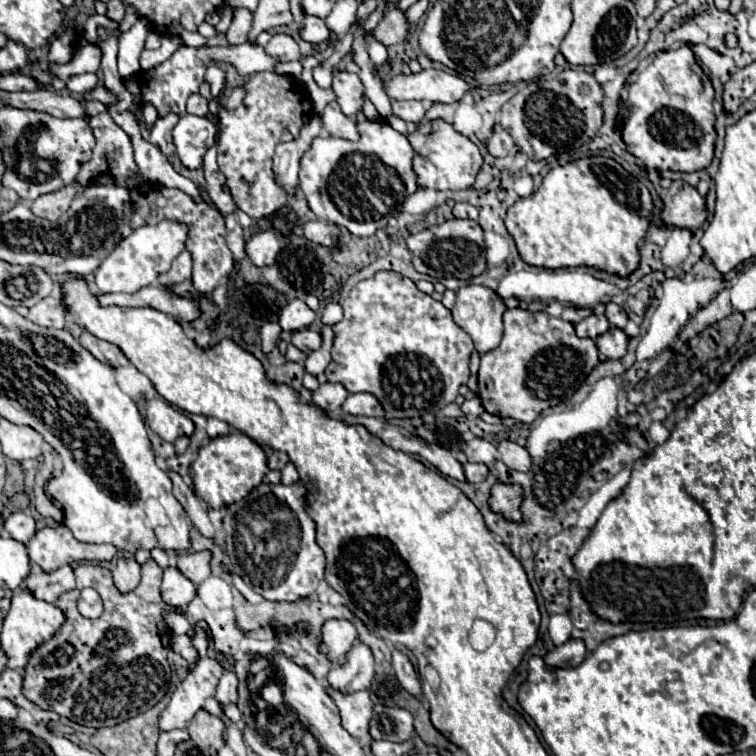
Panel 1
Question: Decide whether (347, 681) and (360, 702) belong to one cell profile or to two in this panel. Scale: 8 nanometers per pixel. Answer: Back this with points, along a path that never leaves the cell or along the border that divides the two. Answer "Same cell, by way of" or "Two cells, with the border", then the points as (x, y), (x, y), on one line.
Two cells, with the border (329, 686), (334, 687), (335, 689), (342, 691), (343, 693), (354, 693), (365, 689), (371, 689)

